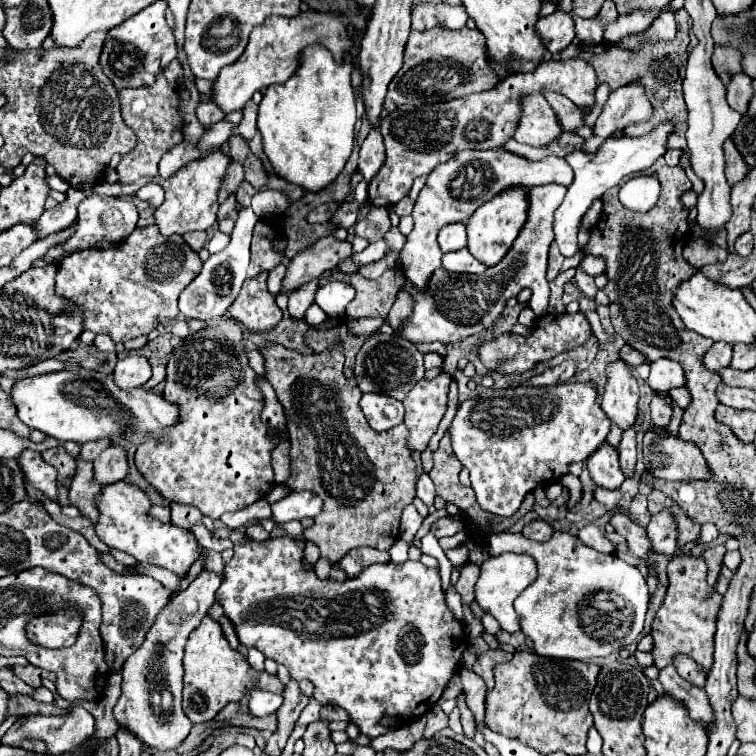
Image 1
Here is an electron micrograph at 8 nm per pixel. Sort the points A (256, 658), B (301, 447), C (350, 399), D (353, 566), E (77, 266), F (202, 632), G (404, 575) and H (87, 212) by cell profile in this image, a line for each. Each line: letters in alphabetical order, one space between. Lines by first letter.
A
B C
D
E
F
G
H

